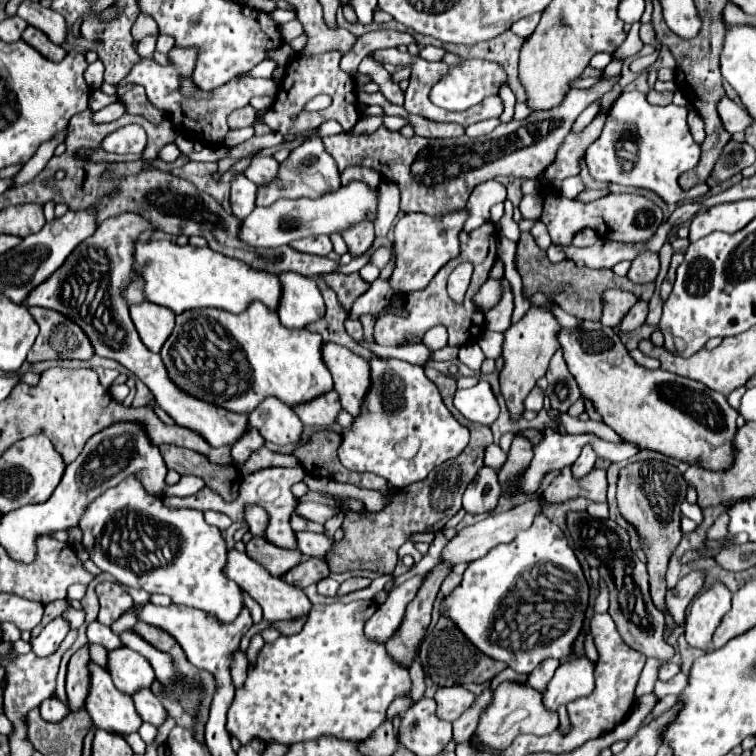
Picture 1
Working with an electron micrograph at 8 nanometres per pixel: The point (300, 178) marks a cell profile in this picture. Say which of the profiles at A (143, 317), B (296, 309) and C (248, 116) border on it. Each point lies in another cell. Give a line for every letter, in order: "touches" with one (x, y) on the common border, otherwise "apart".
A: apart
B: apart
C: apart

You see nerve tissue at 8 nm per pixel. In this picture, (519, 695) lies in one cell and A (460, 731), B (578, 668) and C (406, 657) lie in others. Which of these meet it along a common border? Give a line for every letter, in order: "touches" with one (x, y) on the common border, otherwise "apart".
A: touches (480, 714)
B: touches (546, 708)
C: apart

